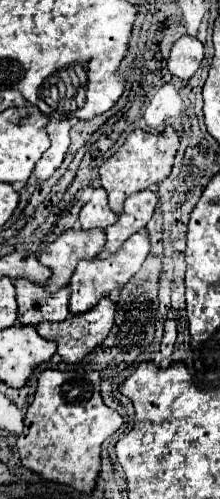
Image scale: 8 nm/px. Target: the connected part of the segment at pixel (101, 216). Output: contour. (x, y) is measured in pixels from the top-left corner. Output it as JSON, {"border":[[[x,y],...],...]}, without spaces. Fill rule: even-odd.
{"border":[[[96,188],[90,202],[82,206],[80,210],[80,224],[82,230],[88,228],[106,228],[114,224],[118,216],[108,208],[108,194],[104,188]]]}

